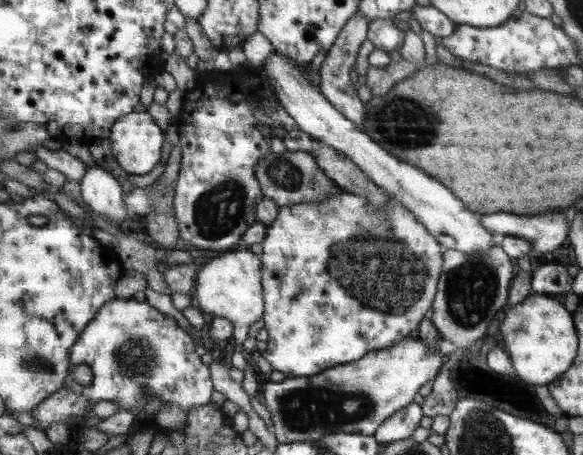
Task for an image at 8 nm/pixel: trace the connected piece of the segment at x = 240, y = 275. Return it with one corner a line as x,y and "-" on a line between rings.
236,249
226,251
220,258
215,257
197,266
192,291
196,304
209,317
222,317
230,320
234,325
233,337
240,344
248,338
250,326
256,320
262,319
262,312
265,312
260,268
262,264
256,254

